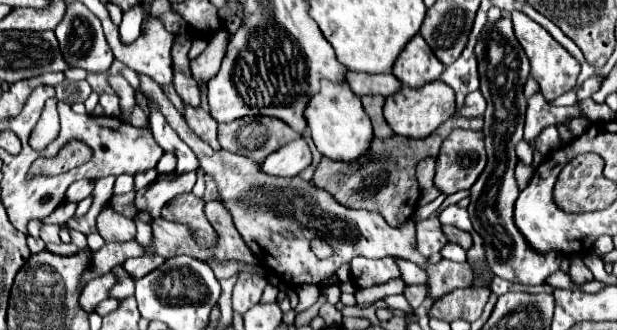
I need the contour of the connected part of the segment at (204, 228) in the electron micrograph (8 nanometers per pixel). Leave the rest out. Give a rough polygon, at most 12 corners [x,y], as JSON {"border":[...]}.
{"border":[[193,194],[175,196],[161,216],[193,226],[201,246],[217,236],[203,214],[203,200]]}

